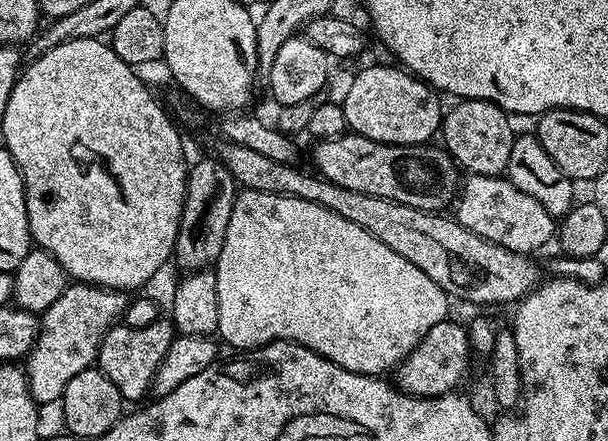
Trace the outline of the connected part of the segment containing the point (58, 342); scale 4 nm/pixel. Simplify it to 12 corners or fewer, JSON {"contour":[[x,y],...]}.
{"contour":[[73,282],[23,360],[38,405],[94,367],[124,291]]}

